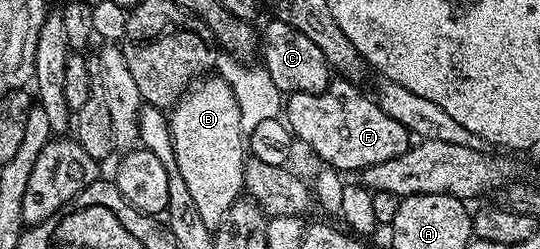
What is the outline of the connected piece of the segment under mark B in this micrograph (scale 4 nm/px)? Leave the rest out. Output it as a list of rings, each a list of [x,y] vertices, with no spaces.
[[[210,76],[199,81],[193,89],[182,95],[177,106],[169,111],[168,121],[177,169],[180,176],[184,176],[184,184],[188,184],[188,192],[192,195],[192,204],[196,204],[196,212],[200,212],[200,220],[204,220],[204,224],[213,232],[228,216],[234,203],[239,201],[246,185],[248,138],[242,130],[237,98],[224,79],[219,76]]]

